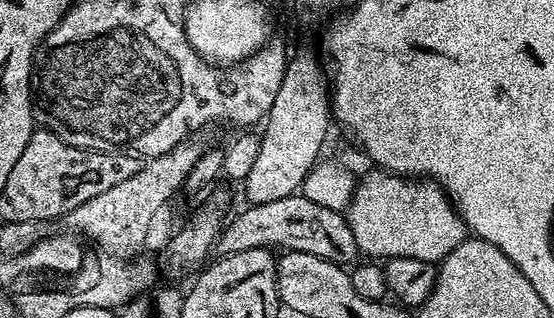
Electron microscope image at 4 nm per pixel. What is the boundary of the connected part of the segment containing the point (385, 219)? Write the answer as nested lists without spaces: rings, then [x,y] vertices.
[[[370,170],[366,177],[359,179],[354,186],[354,196],[350,207],[344,215],[352,234],[356,237],[359,253],[366,258],[420,258],[424,262],[437,265],[460,242],[467,239],[468,229],[462,217],[458,215],[455,205],[451,204],[445,188],[440,187],[437,180],[429,178],[407,178],[395,176],[385,170]]]

